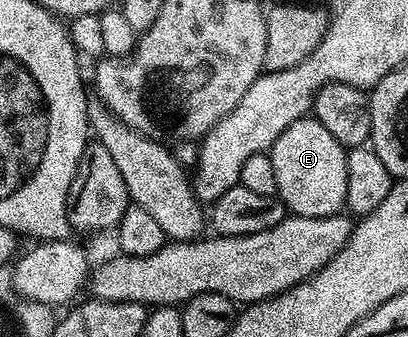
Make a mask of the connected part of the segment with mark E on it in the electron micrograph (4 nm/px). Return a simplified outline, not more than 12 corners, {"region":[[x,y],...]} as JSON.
{"region":[[313,115],[268,153],[293,215],[345,209],[347,149]]}

